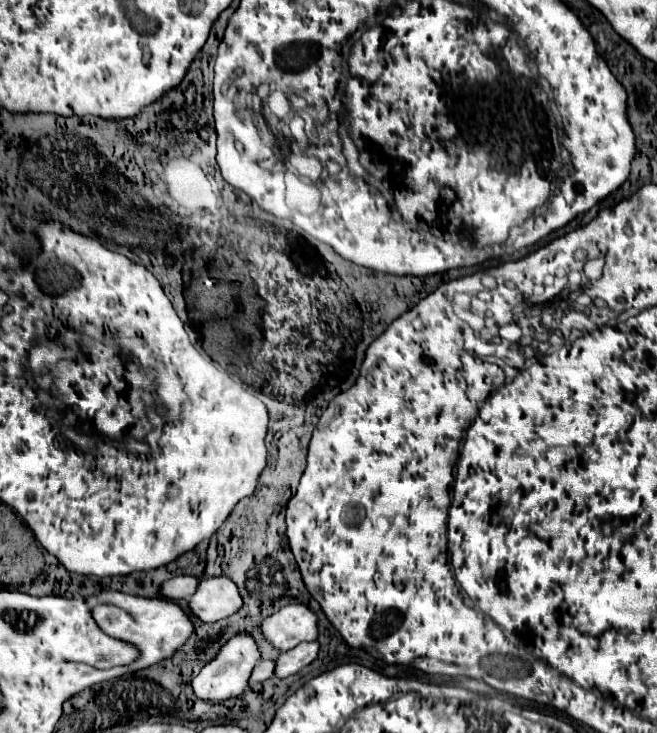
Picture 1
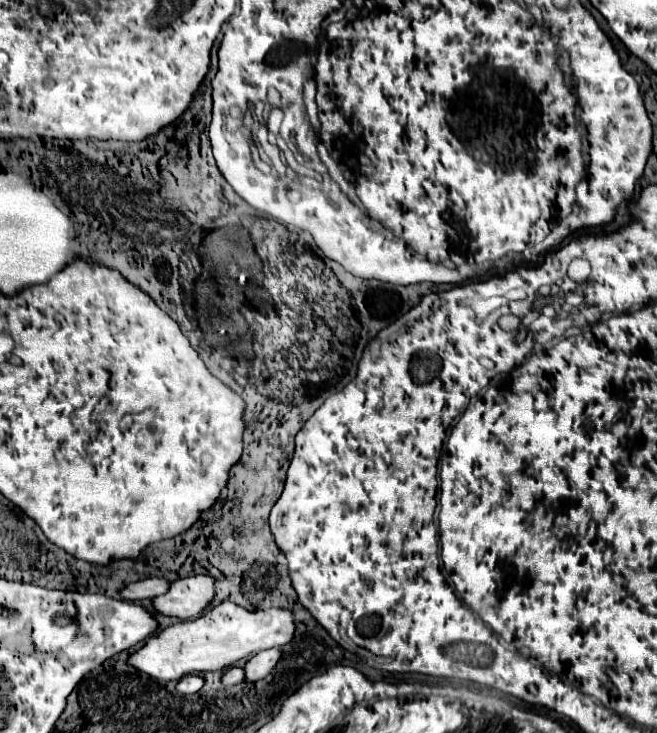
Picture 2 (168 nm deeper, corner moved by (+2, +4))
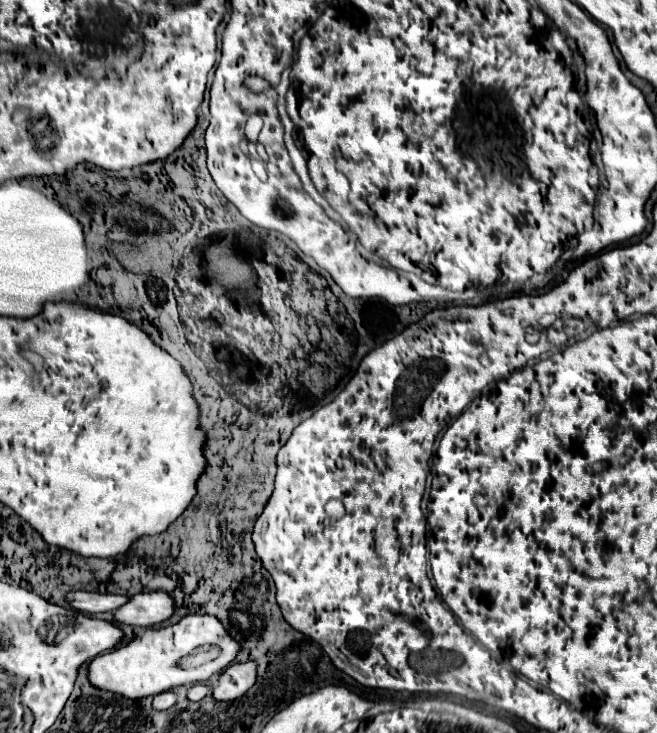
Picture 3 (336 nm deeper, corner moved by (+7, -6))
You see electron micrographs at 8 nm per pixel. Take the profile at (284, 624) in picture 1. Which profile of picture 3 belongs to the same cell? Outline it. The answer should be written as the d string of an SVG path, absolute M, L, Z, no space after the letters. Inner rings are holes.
M188 614L174 624L148 628L144 634L134 636L128 644L98 654L88 664L88 682L98 690L138 700L176 686L204 682L228 668L238 650L238 642L228 634L216 616Z

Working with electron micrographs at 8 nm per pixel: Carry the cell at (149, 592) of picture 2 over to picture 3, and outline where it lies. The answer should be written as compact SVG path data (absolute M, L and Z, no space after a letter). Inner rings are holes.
M68 592L64 600L68 602L70 608L84 612L84 614L112 612L120 608L120 604L128 602L128 598L120 594L98 594L98 592Z

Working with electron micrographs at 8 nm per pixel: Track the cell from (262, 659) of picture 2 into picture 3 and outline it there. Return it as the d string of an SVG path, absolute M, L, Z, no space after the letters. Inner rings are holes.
M244 662L244 664L230 664L220 678L218 684L212 688L212 698L218 702L230 702L240 696L244 696L252 684L256 682L256 664Z

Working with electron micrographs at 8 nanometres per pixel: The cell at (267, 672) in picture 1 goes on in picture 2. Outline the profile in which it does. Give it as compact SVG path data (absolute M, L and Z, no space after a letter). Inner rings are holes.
M233 666L223 674L223 684L231 686L231 684L239 684L245 682L245 670L241 666Z

